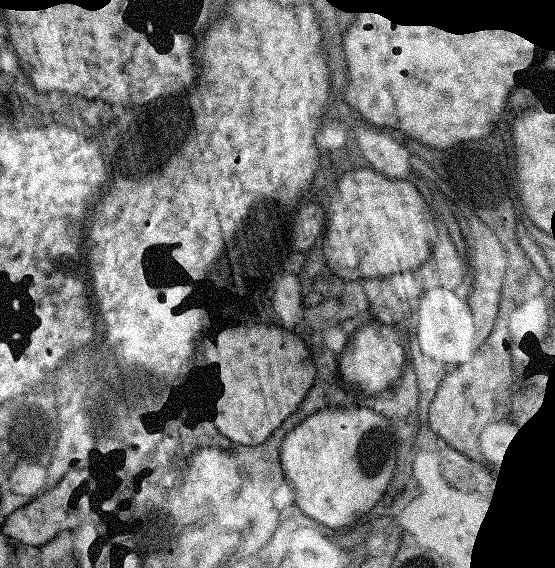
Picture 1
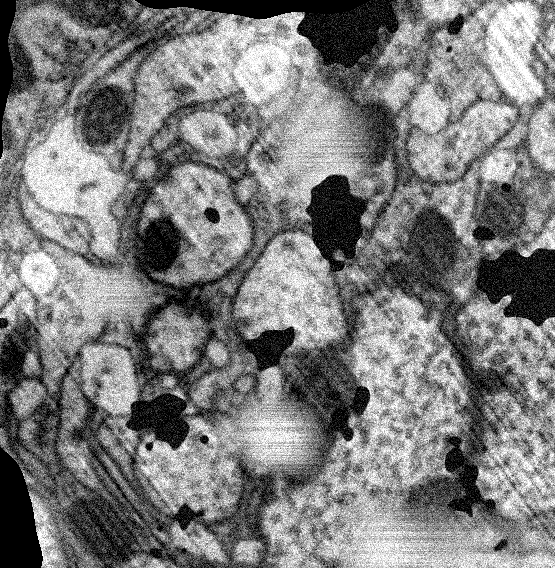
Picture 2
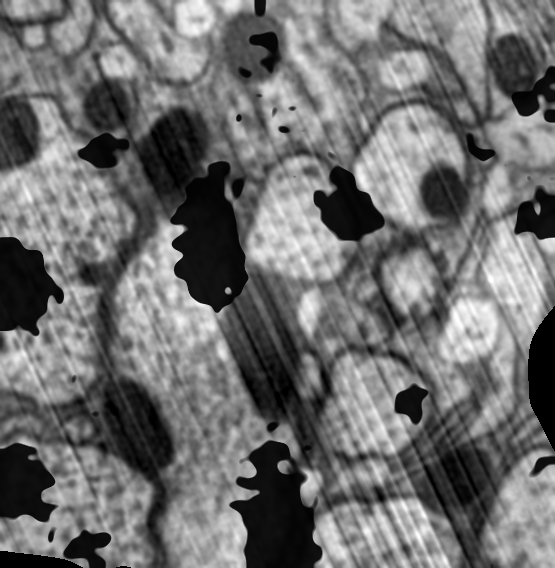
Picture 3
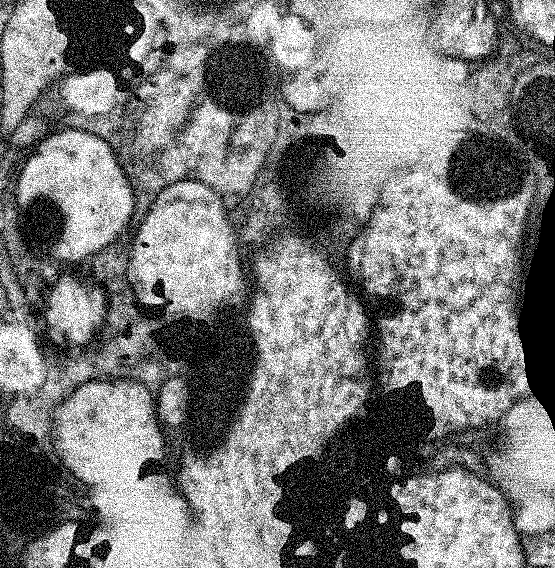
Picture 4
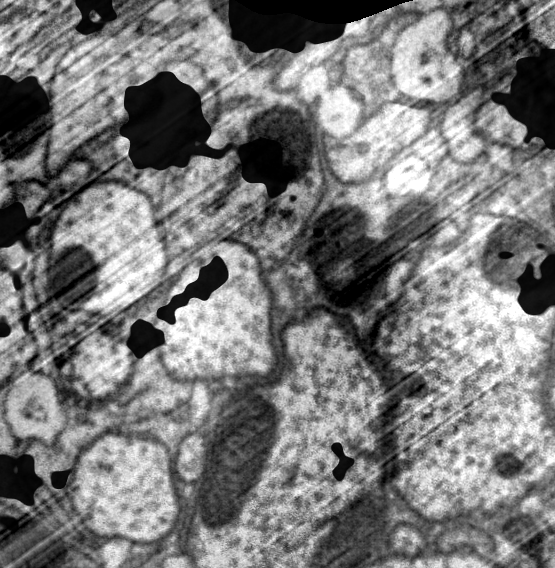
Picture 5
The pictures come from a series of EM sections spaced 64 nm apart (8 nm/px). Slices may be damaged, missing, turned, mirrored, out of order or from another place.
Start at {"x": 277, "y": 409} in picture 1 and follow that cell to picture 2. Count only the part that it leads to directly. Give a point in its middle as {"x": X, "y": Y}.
{"x": 288, "y": 304}

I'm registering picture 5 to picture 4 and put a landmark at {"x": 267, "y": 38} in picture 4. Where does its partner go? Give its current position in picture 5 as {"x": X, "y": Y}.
{"x": 316, "y": 106}

